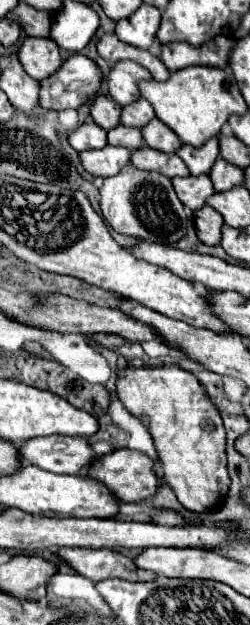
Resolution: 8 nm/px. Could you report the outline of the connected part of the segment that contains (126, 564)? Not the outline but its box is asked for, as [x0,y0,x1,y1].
[58,548,156,582]

